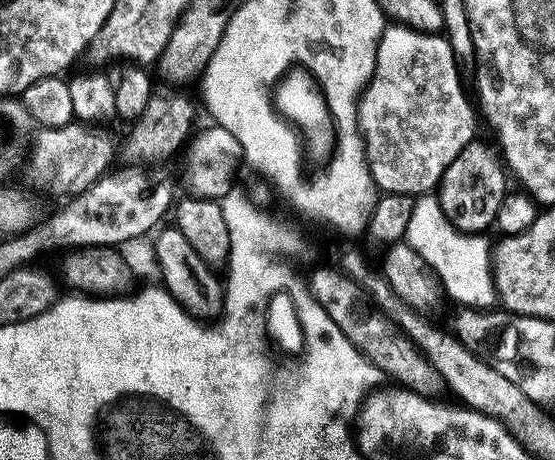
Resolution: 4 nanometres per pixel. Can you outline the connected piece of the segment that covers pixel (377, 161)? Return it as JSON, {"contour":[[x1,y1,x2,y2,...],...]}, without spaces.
{"contour":[[404,26,386,27,377,47,373,76,357,102,358,125,365,143,365,157,373,181,382,193,414,198,432,193,440,185,447,166,455,162,459,150,474,140,476,132,473,131,477,128,477,120,465,97,461,78,459,61,444,35,417,32,414,28]]}

